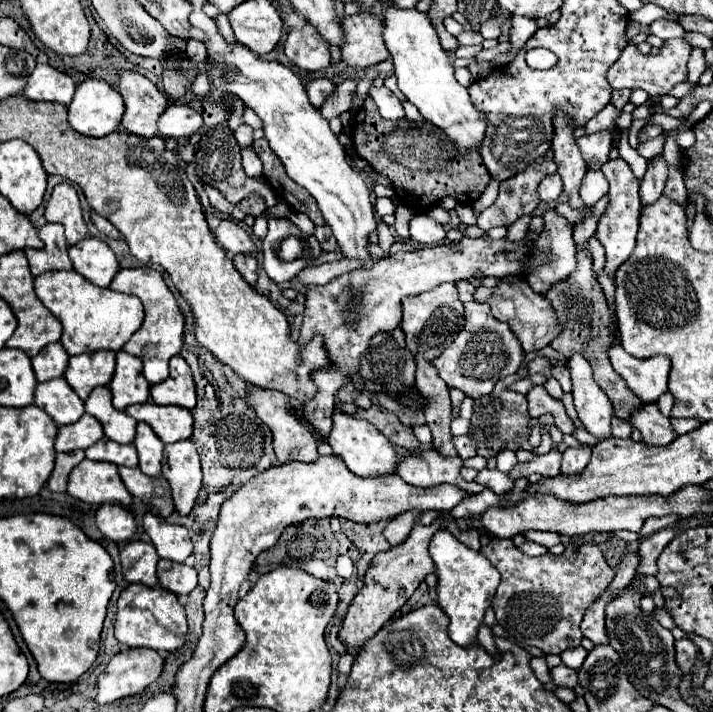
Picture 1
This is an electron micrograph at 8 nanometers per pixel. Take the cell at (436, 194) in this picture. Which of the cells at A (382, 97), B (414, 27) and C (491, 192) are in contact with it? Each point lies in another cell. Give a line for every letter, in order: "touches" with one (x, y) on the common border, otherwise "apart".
A: touches (379, 111)
B: touches (450, 140)
C: touches (482, 192)

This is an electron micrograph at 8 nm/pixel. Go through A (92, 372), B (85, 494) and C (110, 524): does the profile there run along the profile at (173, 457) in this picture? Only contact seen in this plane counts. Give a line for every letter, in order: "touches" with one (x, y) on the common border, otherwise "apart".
A: apart
B: apart
C: apart

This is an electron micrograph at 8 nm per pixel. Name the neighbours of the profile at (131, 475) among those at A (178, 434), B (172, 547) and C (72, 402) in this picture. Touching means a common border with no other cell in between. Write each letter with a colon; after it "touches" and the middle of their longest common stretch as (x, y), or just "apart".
A: apart
B: touches (159, 515)
C: apart

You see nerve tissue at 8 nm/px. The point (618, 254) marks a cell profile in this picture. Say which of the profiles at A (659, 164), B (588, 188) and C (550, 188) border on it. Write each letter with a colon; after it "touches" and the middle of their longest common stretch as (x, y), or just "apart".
A: touches (638, 193)
B: touches (607, 181)
C: apart

